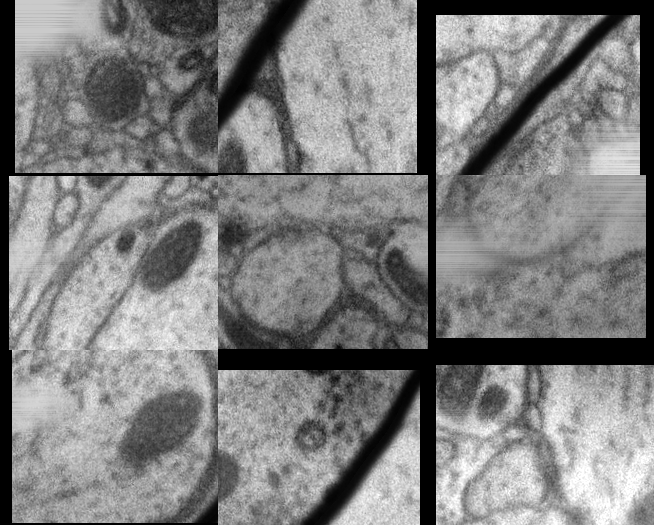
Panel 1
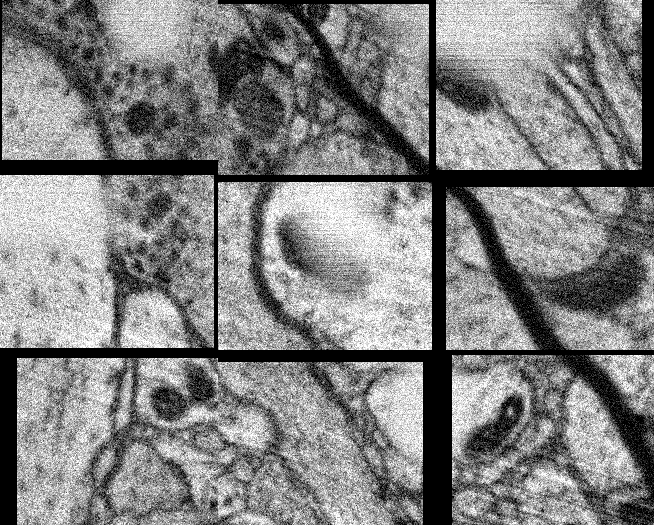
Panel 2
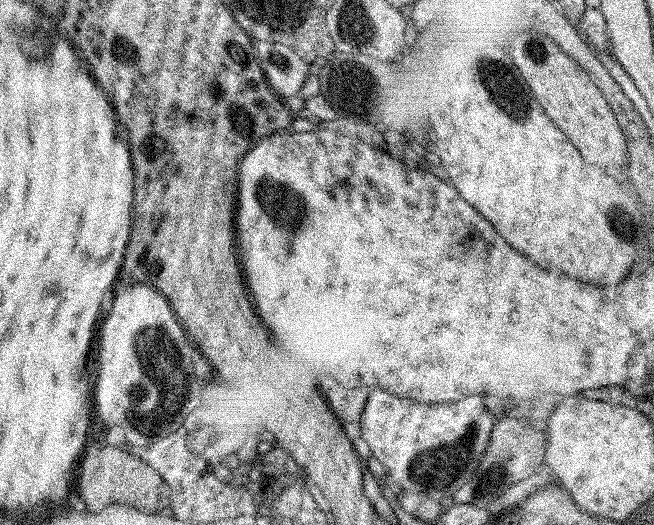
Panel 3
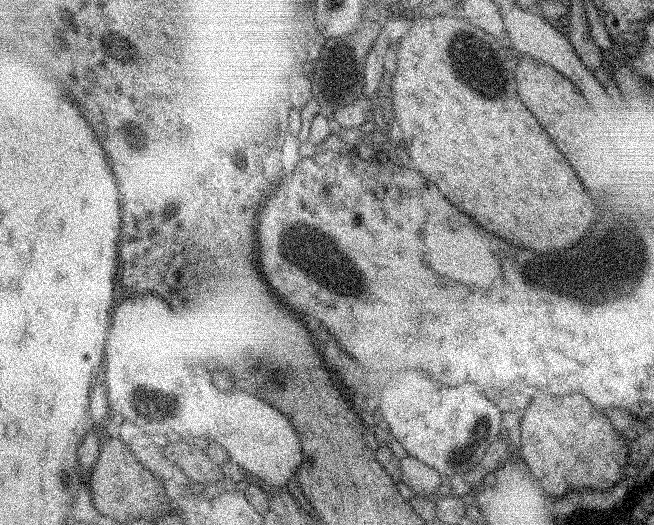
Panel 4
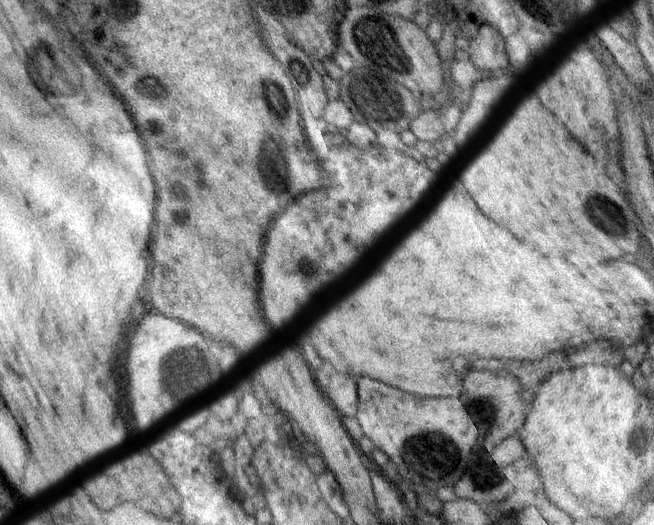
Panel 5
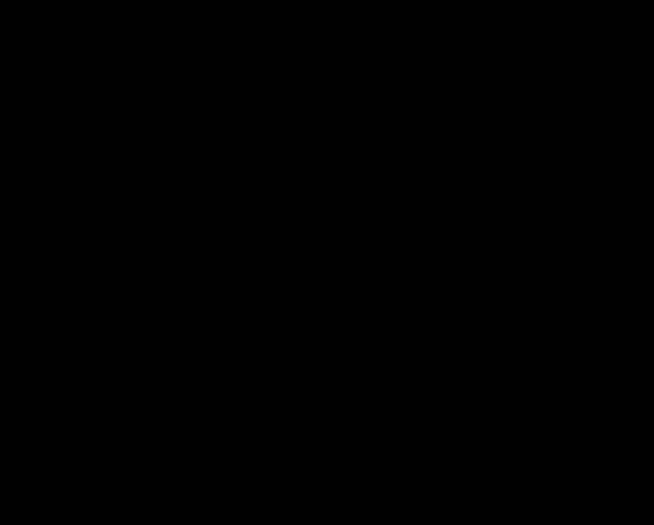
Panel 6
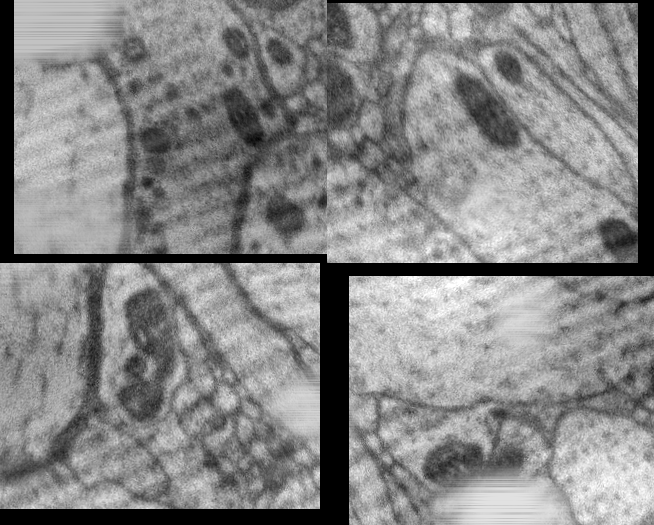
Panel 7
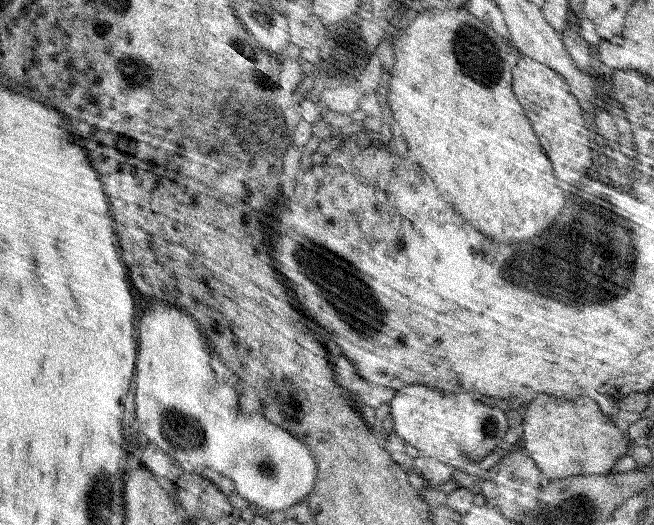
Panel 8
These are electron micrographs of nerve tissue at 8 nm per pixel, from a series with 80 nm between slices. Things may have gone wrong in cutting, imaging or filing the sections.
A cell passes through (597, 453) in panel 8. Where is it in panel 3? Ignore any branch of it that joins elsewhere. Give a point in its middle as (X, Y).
(611, 455)

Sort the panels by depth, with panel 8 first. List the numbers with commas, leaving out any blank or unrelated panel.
8, 4, 2, 1, 3, 7, 5

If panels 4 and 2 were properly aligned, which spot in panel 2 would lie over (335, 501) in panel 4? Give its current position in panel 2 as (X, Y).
(319, 479)

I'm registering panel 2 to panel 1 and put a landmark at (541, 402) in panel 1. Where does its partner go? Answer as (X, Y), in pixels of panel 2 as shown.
(116, 403)

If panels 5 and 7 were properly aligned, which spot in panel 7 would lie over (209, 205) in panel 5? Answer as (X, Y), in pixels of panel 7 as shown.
(185, 151)

